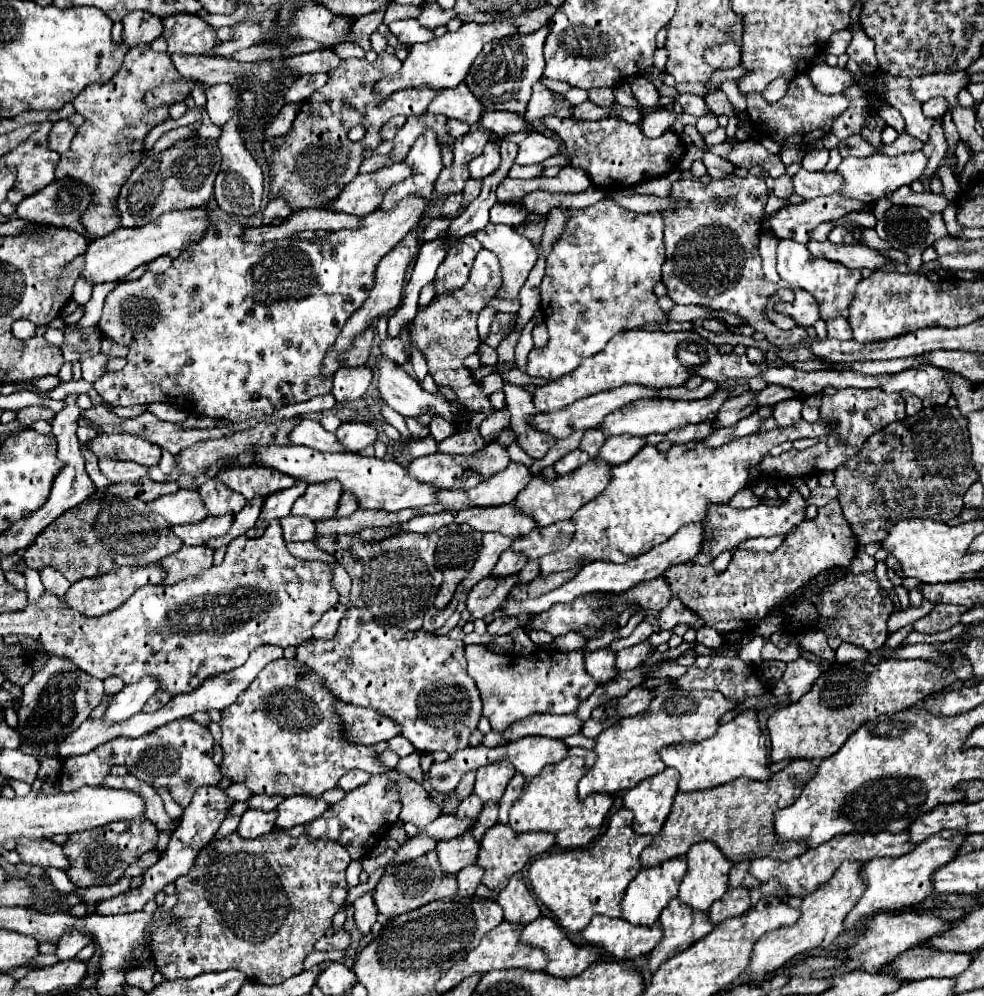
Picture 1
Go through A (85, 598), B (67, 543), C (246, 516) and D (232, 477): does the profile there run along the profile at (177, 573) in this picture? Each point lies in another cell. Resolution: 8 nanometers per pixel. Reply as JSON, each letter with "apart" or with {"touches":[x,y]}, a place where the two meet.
{"A":{"touches":[163,572]},"B":{"touches":[171,553]},"C":{"touches":[209,548]},"D":"apart"}

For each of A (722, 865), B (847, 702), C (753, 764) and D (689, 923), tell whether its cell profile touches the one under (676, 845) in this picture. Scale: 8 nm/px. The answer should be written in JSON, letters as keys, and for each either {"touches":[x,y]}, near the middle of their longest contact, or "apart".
{"A":{"touches":[715,845]},"B":{"touches":[805,759]},"C":{"touches":[726,783]},"D":"apart"}

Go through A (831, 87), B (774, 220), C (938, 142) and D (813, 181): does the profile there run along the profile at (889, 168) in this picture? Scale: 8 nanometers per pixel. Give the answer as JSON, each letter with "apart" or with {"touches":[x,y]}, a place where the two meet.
{"A":"apart","B":{"touches":[854,200]},"C":{"touches":[926,163]},"D":{"touches":[840,179]}}

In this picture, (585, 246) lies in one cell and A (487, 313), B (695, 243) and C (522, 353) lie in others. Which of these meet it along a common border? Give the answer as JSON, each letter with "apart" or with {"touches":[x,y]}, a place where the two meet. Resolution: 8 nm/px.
{"A":"apart","B":{"touches":[664,245]},"C":{"touches":[527,359]}}

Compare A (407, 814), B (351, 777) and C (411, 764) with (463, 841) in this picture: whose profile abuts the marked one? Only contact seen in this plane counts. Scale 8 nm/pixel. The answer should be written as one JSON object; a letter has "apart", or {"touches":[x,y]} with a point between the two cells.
{"A":"apart","B":"apart","C":"apart"}

